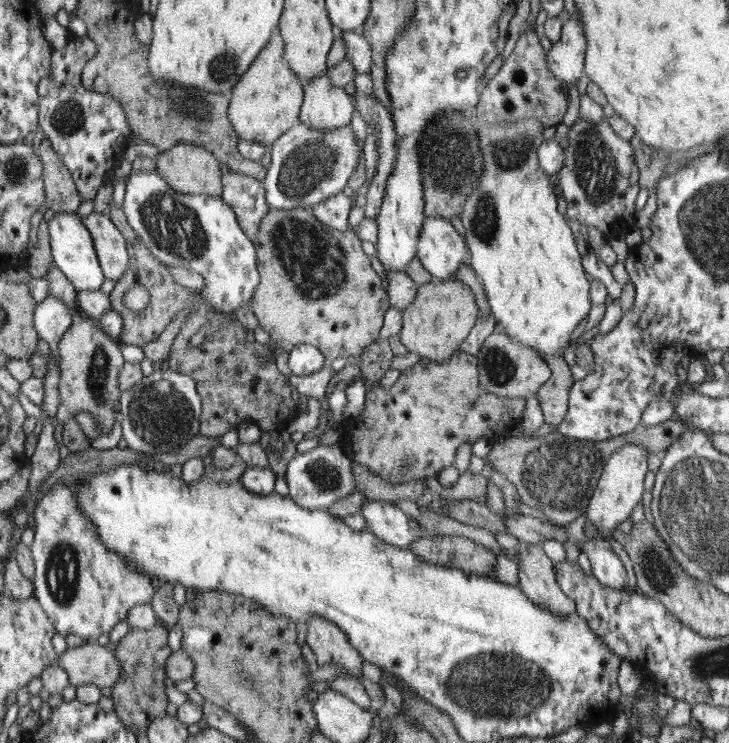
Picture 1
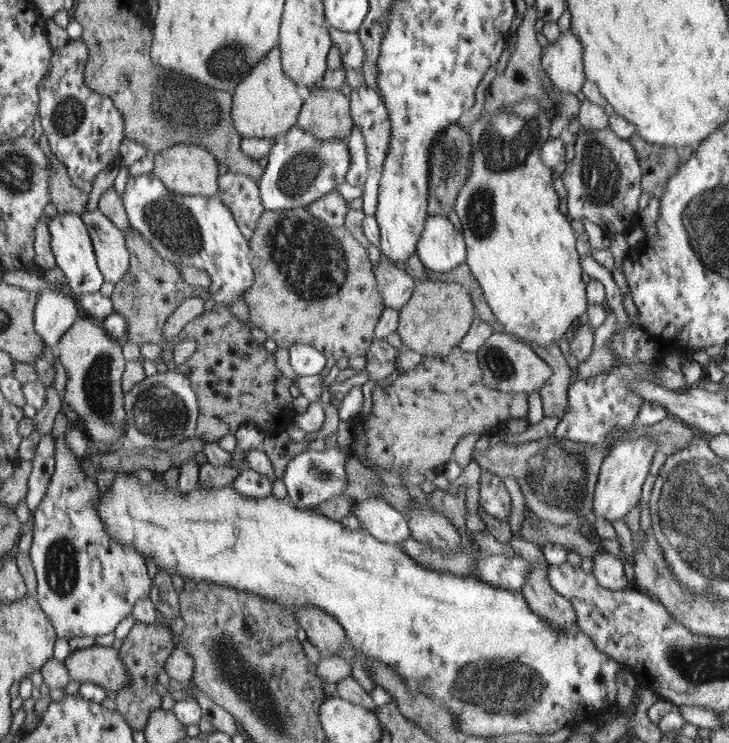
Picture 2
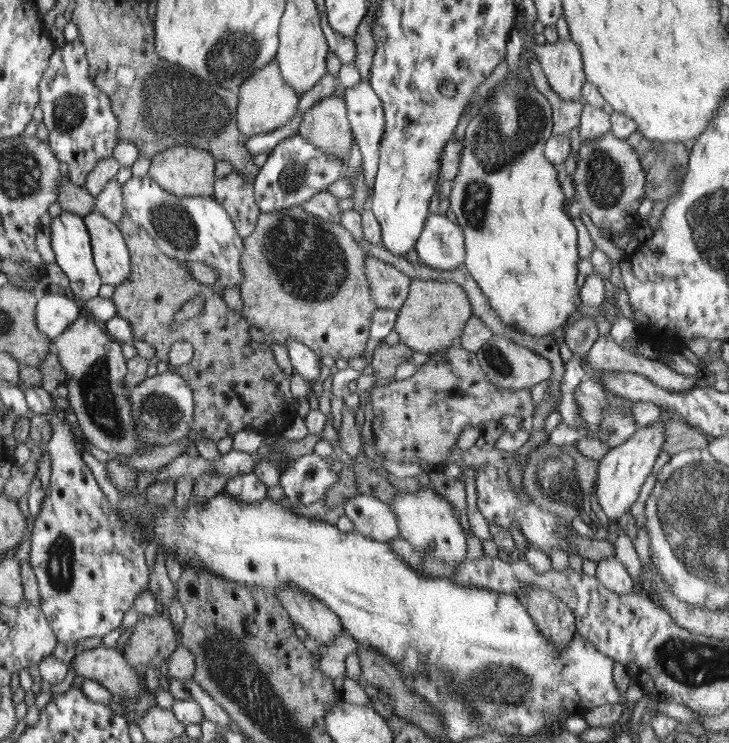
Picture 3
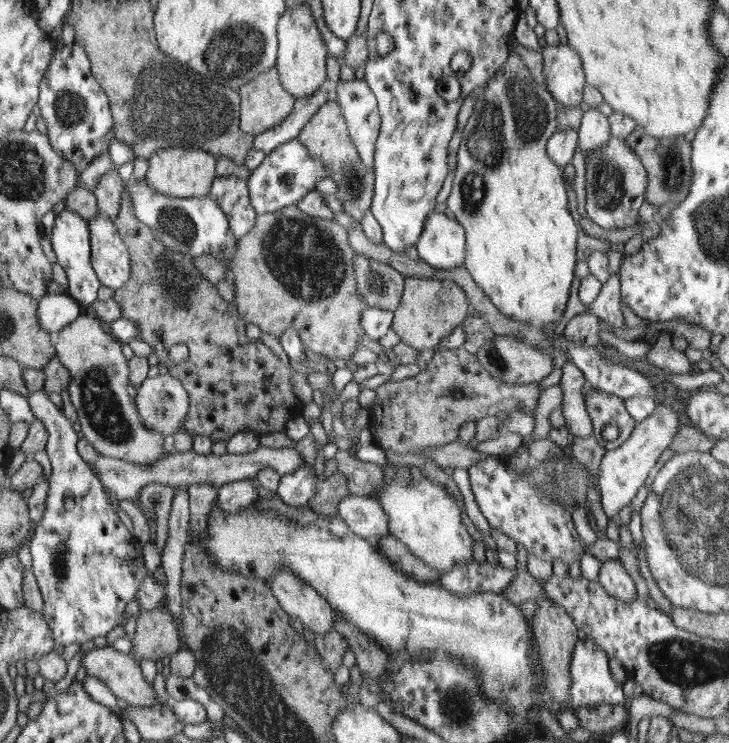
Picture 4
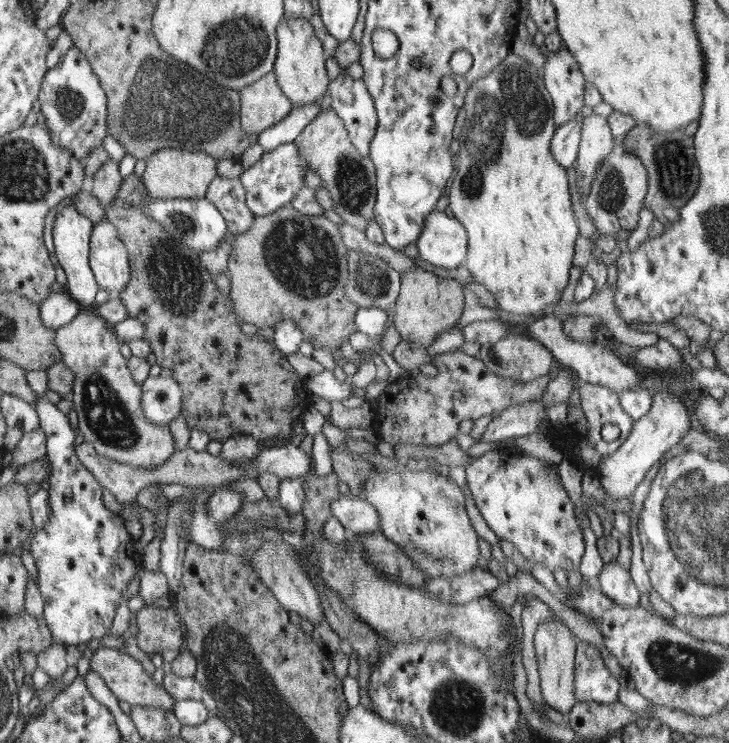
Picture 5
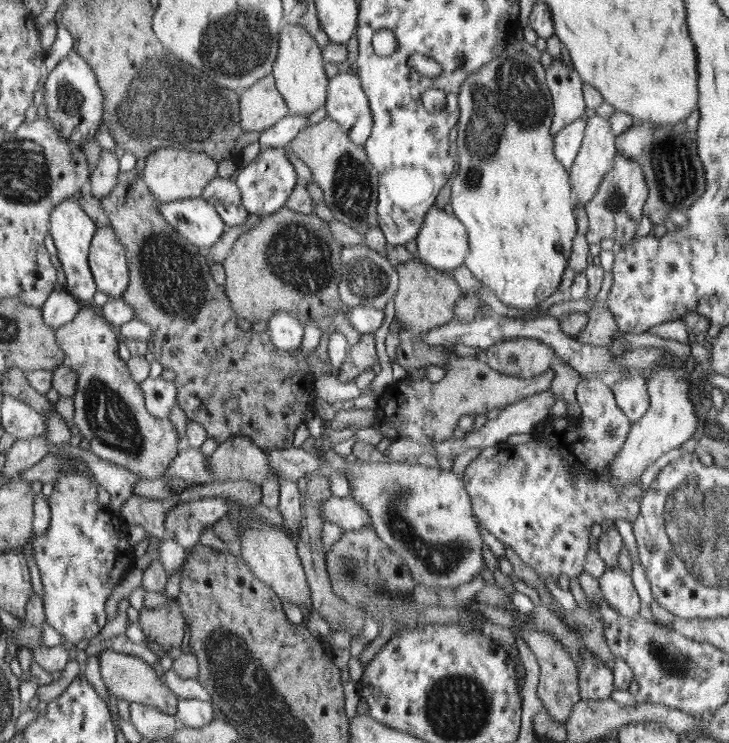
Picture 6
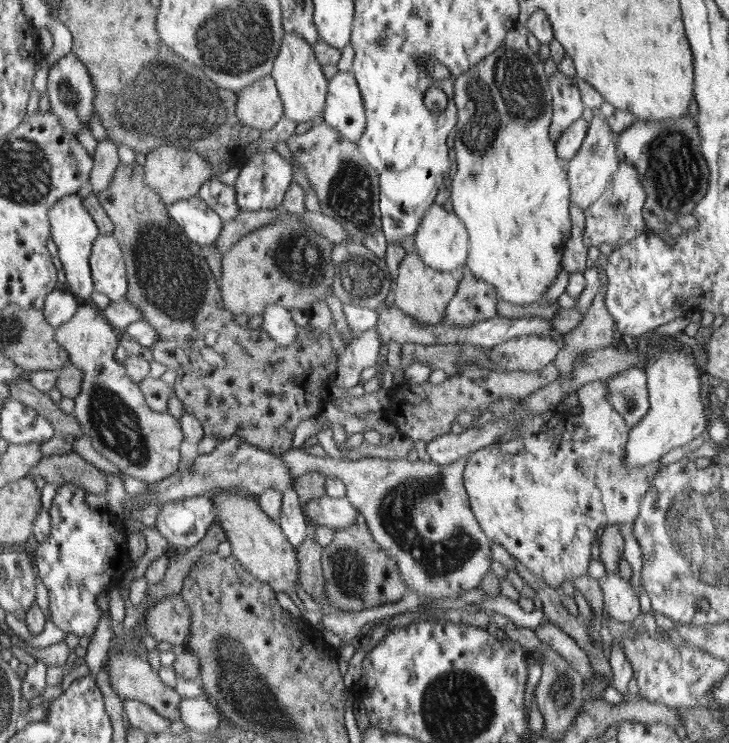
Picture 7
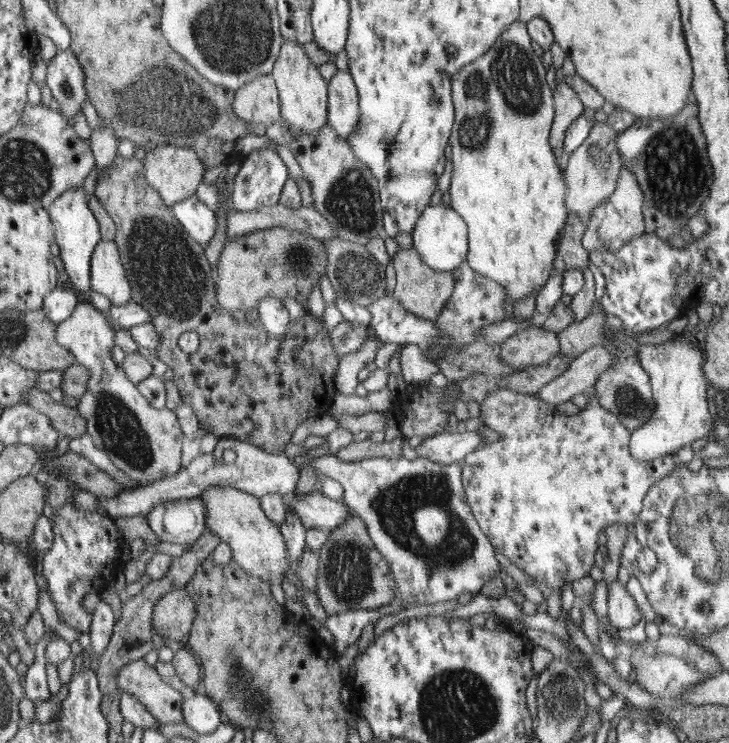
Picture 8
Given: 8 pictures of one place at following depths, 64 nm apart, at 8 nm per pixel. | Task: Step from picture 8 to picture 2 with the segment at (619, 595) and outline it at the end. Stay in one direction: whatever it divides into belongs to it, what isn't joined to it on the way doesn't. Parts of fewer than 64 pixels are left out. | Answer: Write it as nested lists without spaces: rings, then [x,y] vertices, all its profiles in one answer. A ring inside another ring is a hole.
[[[599,552],[592,556],[593,575],[600,586],[608,590],[624,591],[633,588],[628,584],[628,578],[624,571],[624,563],[612,553]]]

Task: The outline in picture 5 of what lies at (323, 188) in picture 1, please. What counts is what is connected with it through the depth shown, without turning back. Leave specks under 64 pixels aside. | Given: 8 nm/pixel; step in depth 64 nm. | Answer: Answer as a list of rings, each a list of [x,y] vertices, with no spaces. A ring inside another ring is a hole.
[[[294,142],[264,152],[262,158],[247,170],[244,169],[238,179],[246,190],[246,206],[252,210],[252,214],[255,216],[271,215],[279,208],[287,206],[292,199],[296,198],[296,195],[300,194],[300,191],[304,190],[306,185],[302,176],[308,168],[312,168],[312,166],[304,160],[299,146]]]

